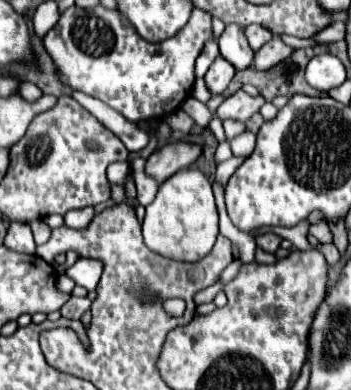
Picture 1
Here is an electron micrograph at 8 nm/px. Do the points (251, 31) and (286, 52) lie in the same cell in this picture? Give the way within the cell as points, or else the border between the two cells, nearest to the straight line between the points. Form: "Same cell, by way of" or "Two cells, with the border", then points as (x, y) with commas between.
Two cells, with the border (255, 53), (259, 52), (260, 48), (262, 48), (264, 44), (269, 43), (269, 41), (273, 38), (273, 35)

